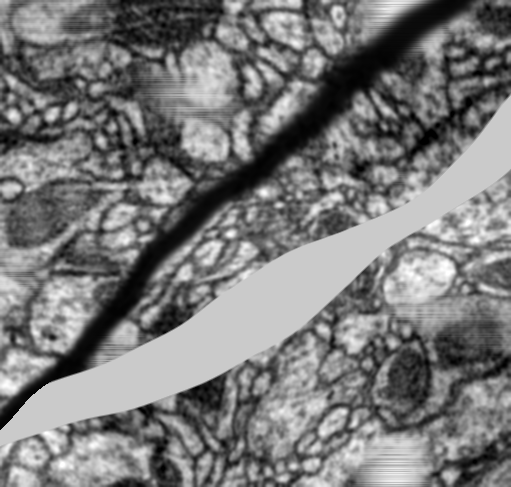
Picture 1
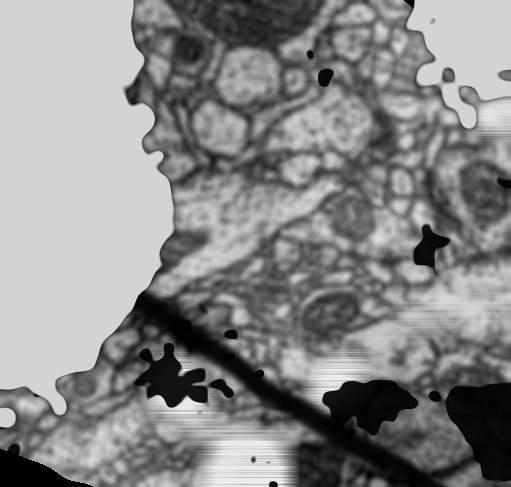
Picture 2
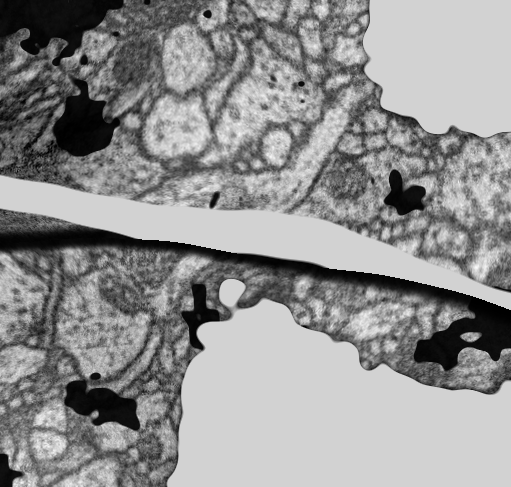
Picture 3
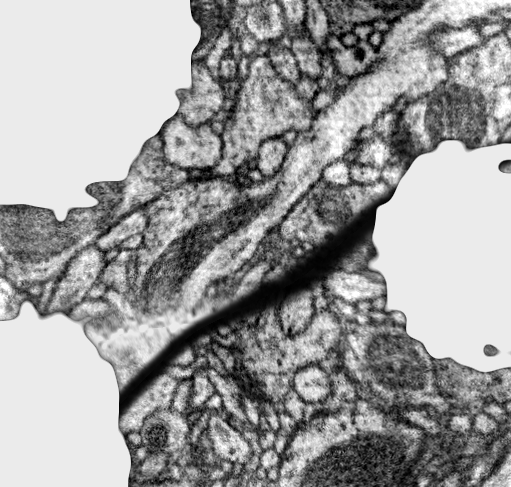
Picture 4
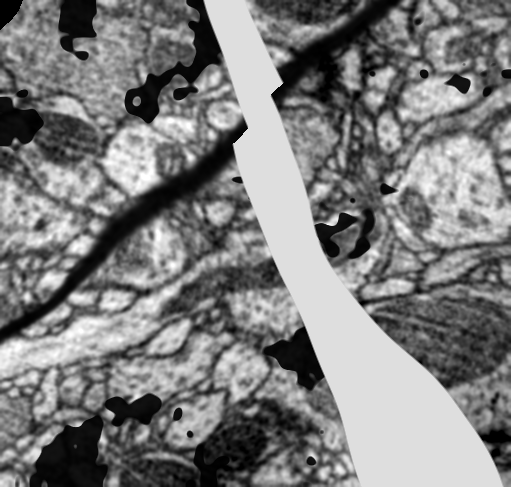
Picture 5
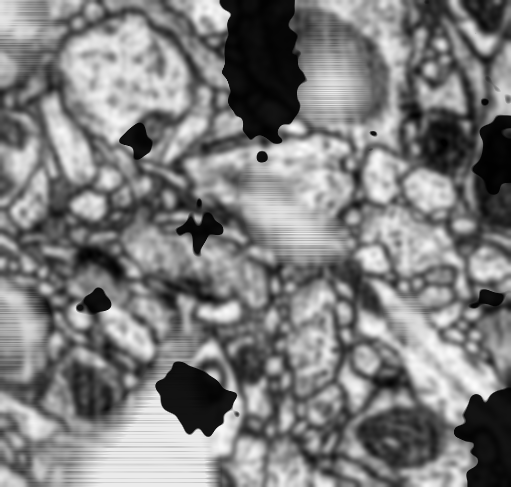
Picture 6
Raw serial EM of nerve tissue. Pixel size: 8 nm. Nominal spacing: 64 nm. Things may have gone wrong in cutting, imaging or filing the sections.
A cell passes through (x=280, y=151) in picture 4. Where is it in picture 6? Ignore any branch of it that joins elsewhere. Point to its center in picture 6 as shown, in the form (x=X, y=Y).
(x=372, y=259)

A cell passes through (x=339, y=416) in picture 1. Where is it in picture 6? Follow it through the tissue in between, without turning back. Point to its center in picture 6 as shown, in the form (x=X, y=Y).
(x=79, y=316)

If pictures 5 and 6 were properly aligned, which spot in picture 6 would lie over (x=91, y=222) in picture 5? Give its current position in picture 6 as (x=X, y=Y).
(x=269, y=431)

